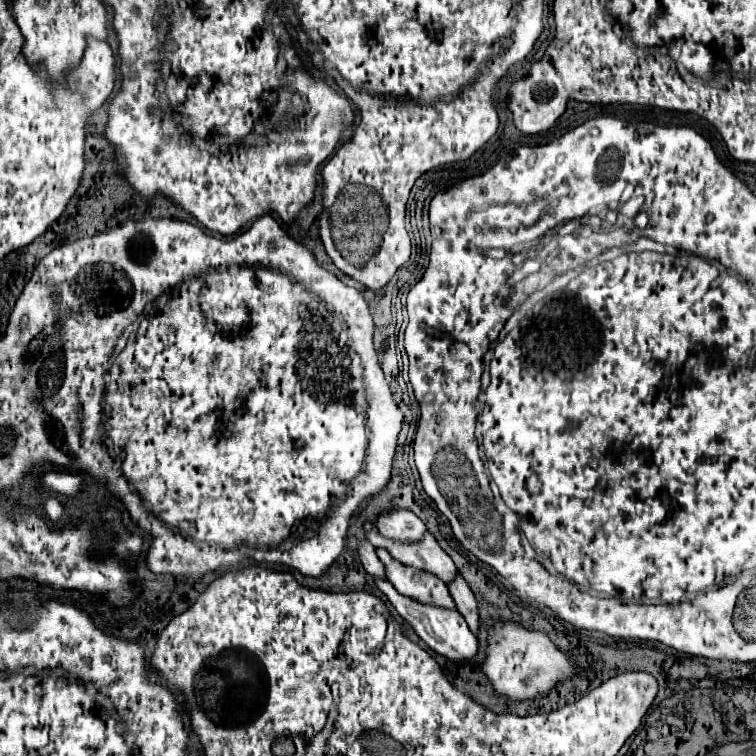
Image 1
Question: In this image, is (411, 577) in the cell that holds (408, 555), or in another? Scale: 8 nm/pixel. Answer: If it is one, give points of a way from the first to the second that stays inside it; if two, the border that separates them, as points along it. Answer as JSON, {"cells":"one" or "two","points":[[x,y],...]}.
{"cells":"two","points":[[376,548],[385,548],[388,550],[389,555],[394,560],[400,562],[400,564],[429,572],[443,580],[444,584],[447,585]]}

